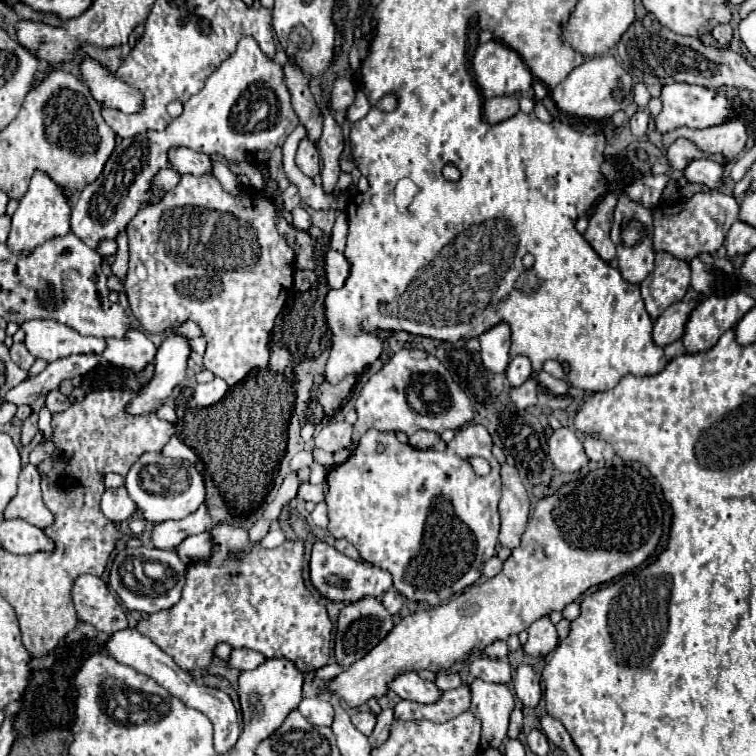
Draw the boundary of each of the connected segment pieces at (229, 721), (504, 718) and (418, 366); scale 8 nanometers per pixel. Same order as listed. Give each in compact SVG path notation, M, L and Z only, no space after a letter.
M123 629L123 631L113 633L111 639L107 641L107 651L119 663L129 665L135 671L155 679L157 685L163 685L171 695L175 695L187 707L195 707L201 713L205 713L211 719L213 727L215 727L215 751L219 755L227 753L237 743L241 729L239 729L239 723L237 723L237 711L235 711L235 705L233 705L231 697L227 693L223 693L221 689L213 689L213 687L197 683L187 671L177 667L175 661L167 653L163 653L151 639L141 635L137 629Z
M475 679L471 685L471 713L481 721L481 745L499 747L507 737L509 715L515 707L507 685Z
M401 349L395 353L389 363L363 385L355 409L359 415L353 427L355 445L371 427L379 431L405 431L407 435L413 435L419 429L443 433L445 429L459 429L473 419L469 397L455 385L445 365L423 349Z

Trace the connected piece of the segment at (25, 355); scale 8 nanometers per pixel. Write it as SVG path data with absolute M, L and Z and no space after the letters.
M13 343L13 347L9 351L11 351L11 359L25 371L35 363L35 357L27 351L25 343Z

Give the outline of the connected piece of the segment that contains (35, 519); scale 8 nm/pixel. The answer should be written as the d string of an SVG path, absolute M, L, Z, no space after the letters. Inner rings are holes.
M25 465L19 475L17 495L9 501L5 509L5 519L25 519L41 529L53 523L53 513L45 507L41 499L41 477L35 465Z

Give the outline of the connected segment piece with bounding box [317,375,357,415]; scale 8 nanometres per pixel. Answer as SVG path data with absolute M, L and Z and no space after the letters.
M349 375L349 377L345 377L337 385L331 385L331 383L323 383L321 385L321 389L317 393L317 401L323 405L323 409L325 409L327 415L333 415L333 411L341 407L341 403L345 401L345 397L351 393L355 381L357 381L357 377Z

